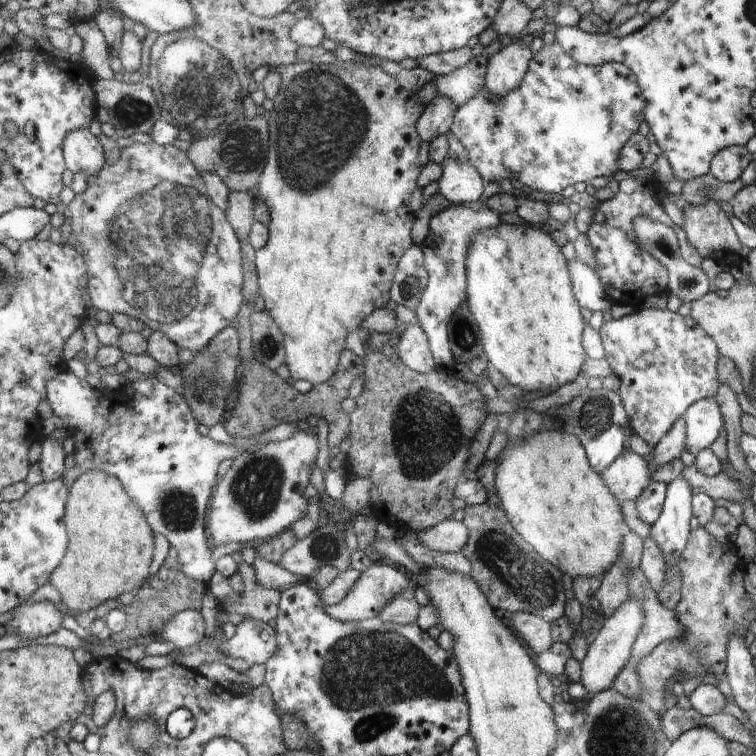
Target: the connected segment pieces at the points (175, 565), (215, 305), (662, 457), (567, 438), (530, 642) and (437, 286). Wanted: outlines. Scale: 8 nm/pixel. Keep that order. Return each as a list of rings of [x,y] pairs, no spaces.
[[[171,547],[161,569],[149,578],[149,583],[141,588],[140,594],[131,605],[122,604],[118,600],[106,601],[106,604],[102,604],[102,608],[98,608],[98,618],[108,616],[112,610],[124,611],[127,616],[127,625],[122,634],[114,635],[113,640],[116,641],[138,640],[140,636],[148,636],[148,634],[157,636],[166,628],[166,624],[170,624],[181,612],[187,610],[200,611],[206,589],[210,590],[208,582],[198,582],[182,570],[180,552],[178,552],[178,548]]]
[[[134,143],[130,147],[123,148],[123,156],[120,162],[116,164],[106,164],[100,174],[92,176],[89,182],[89,188],[75,196],[74,202],[68,206],[68,216],[71,219],[73,233],[78,233],[78,238],[82,242],[82,248],[85,249],[84,256],[89,261],[90,280],[87,282],[88,294],[92,299],[94,307],[98,310],[106,310],[112,315],[128,314],[142,322],[154,331],[164,331],[170,338],[174,339],[180,348],[188,348],[194,352],[200,352],[206,349],[214,338],[218,336],[225,328],[230,327],[230,322],[236,318],[238,310],[243,305],[242,287],[242,251],[239,240],[230,226],[230,219],[227,211],[222,209],[211,199],[210,189],[202,178],[201,169],[194,164],[190,158],[189,151],[184,151],[178,146],[158,144]]]
[[[682,417],[674,422],[670,432],[660,443],[656,444],[654,451],[651,452],[649,458],[650,464],[654,464],[654,471],[667,462],[681,458],[684,452],[684,440],[686,440],[686,422]]]
[[[536,432],[506,456],[497,466],[496,495],[513,527],[540,556],[572,579],[602,577],[620,556],[624,516],[612,490],[589,463],[578,437],[572,432]]]
[[[524,611],[511,613],[508,616],[508,622],[514,628],[514,632],[526,641],[528,647],[536,654],[550,649],[554,640],[552,640],[553,622],[548,622],[534,614]]]
[[[451,204],[440,212],[436,212],[429,222],[429,231],[420,247],[425,255],[425,267],[429,271],[428,286],[421,296],[420,306],[416,307],[418,324],[429,336],[430,348],[434,358],[446,368],[453,368],[457,362],[451,351],[448,336],[448,322],[454,312],[466,298],[466,254],[474,242],[474,238],[484,230],[501,222],[500,216],[492,209],[472,210],[466,206]]]

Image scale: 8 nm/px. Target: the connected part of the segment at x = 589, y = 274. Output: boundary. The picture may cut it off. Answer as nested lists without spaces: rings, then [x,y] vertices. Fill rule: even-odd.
[[[574,257],[569,262],[569,270],[573,279],[574,292],[578,300],[581,301],[582,308],[587,308],[589,313],[610,308],[605,286],[602,284],[601,278],[590,266]]]

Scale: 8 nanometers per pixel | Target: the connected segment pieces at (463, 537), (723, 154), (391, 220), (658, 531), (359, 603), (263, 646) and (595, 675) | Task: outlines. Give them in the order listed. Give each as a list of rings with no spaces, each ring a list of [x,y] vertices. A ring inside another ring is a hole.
[[[445,520],[416,534],[424,546],[436,552],[458,552],[468,542],[468,528],[462,521]]]
[[[733,145],[718,152],[712,160],[711,173],[720,182],[734,182],[740,178],[740,174],[746,170],[746,166],[752,162],[752,156],[748,154],[745,146]]]
[[[369,60],[364,61],[334,61],[332,64],[314,64],[310,61],[297,61],[288,66],[278,68],[282,86],[274,98],[270,111],[270,150],[268,162],[265,164],[264,174],[258,183],[259,193],[264,204],[270,211],[269,239],[266,246],[255,251],[255,266],[257,268],[260,296],[264,299],[265,310],[274,318],[276,326],[284,332],[284,350],[286,350],[285,364],[288,365],[294,380],[304,379],[312,385],[326,382],[332,378],[340,366],[341,352],[346,349],[346,336],[349,332],[357,331],[369,315],[375,310],[386,306],[388,290],[392,284],[394,272],[400,266],[400,260],[412,246],[410,228],[414,224],[414,215],[408,202],[416,186],[420,164],[418,164],[418,146],[420,134],[416,134],[416,120],[422,112],[420,102],[412,91],[404,90],[396,84],[392,76],[388,76],[382,68],[372,66]]]
[[[681,475],[667,484],[662,512],[650,526],[650,536],[656,540],[667,568],[678,563],[690,536],[690,518],[693,516],[693,492]]]
[[[378,562],[371,564],[350,588],[350,592],[338,604],[325,606],[325,611],[329,613],[334,620],[342,622],[359,622],[375,619],[378,612],[382,610],[400,592],[406,591],[410,584],[408,576],[404,570],[400,572],[398,567],[393,564]]]
[[[246,618],[235,627],[234,636],[228,642],[218,642],[230,658],[240,658],[245,660],[245,665],[251,666],[265,663],[278,652],[275,629],[268,622]]]
[[[629,598],[626,602],[622,602],[616,612],[604,621],[586,656],[580,662],[579,682],[587,689],[588,696],[597,695],[611,688],[614,679],[630,658],[634,641],[638,632],[642,630],[642,624],[644,624],[644,610],[642,610],[642,600],[638,598]]]

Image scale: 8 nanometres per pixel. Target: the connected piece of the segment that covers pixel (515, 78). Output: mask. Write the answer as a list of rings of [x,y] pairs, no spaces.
[[[521,40],[504,41],[498,52],[488,56],[488,74],[485,76],[488,92],[505,95],[518,88],[532,57],[530,46]]]

